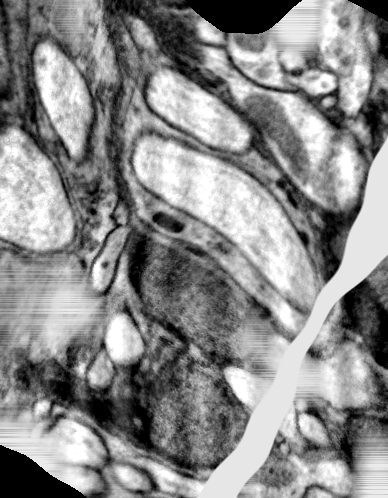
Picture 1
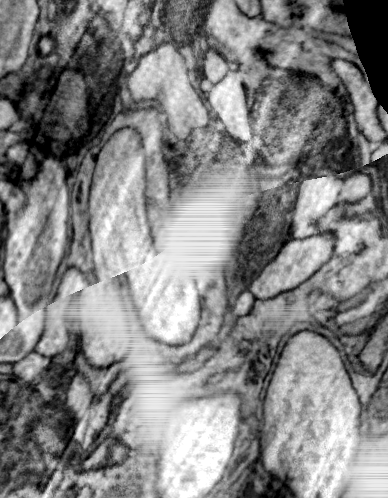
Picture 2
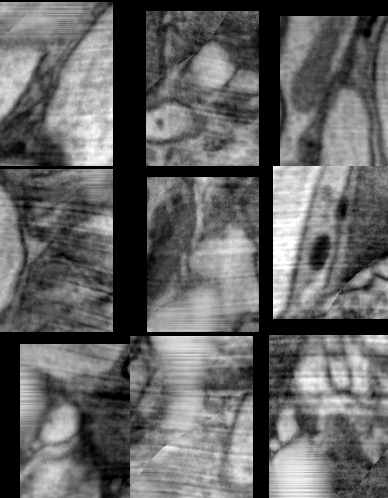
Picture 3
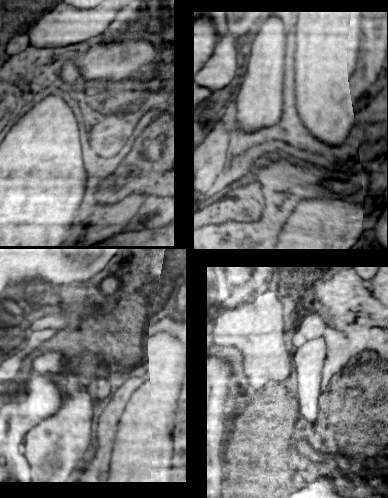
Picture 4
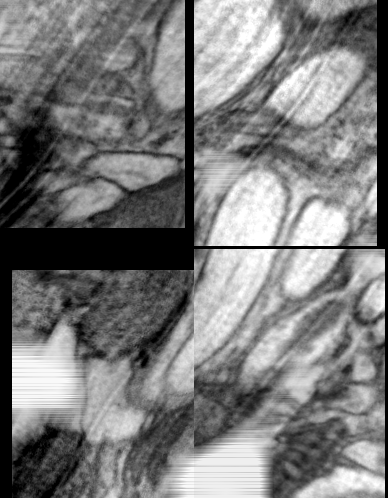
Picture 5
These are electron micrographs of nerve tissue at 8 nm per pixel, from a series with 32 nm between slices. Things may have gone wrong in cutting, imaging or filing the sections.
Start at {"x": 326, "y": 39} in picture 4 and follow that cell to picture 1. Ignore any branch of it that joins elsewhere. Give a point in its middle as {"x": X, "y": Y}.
{"x": 237, "y": 206}

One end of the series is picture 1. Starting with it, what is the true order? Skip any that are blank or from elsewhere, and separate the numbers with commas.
1, 3, 2, 5, 4

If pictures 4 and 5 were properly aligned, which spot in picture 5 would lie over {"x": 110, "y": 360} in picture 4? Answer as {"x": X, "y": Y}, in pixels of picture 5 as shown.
{"x": 207, "y": 393}

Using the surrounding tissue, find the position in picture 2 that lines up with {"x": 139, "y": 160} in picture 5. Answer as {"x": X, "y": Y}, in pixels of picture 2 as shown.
{"x": 297, "y": 277}

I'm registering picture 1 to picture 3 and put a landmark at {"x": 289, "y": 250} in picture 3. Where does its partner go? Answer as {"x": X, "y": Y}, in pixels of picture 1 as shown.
{"x": 184, "y": 204}

